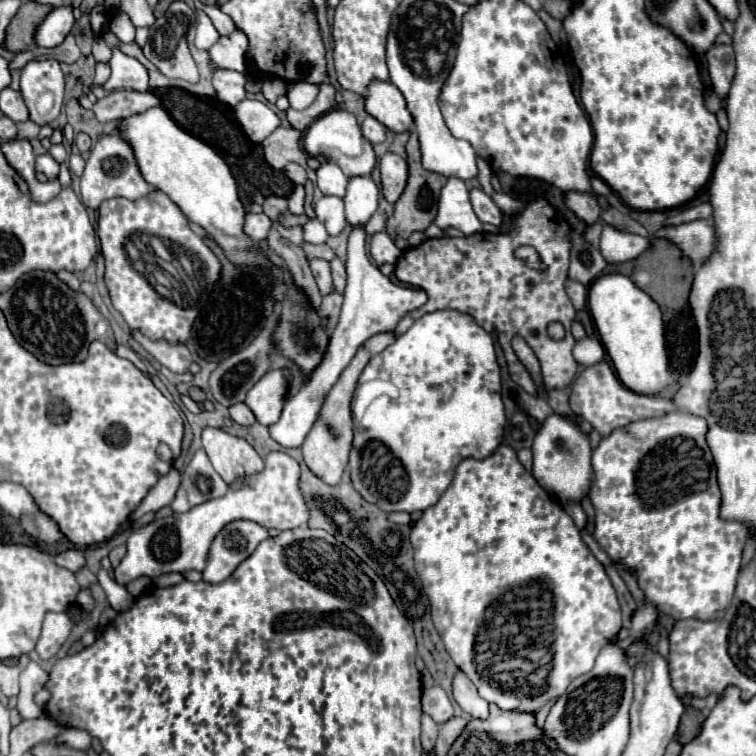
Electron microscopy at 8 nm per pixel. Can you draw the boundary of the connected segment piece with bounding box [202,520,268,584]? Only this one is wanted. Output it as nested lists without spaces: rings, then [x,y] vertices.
[[[234,520],[226,524],[210,546],[208,566],[202,572],[204,582],[224,582],[264,538],[268,538],[268,530],[256,522]]]

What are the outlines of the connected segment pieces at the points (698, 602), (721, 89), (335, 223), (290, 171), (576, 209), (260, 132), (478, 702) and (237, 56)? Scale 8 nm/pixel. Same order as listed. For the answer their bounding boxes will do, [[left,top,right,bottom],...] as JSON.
[[590,412,748,620],[706,44,734,100],[314,196,348,236],[284,164,306,184],[564,192,602,226],[234,100,280,142],[452,670,488,720],[209,32,248,72]]

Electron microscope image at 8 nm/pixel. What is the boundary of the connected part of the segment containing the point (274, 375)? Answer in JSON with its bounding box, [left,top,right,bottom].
[244,368,292,426]

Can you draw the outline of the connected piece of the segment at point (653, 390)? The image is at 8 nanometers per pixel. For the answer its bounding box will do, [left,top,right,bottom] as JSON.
[588,274,670,396]

